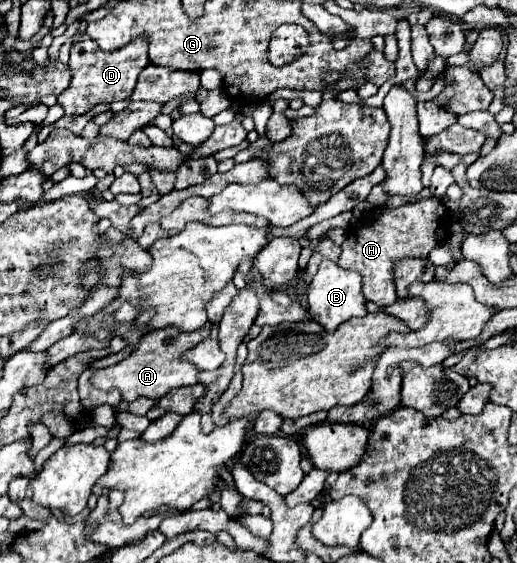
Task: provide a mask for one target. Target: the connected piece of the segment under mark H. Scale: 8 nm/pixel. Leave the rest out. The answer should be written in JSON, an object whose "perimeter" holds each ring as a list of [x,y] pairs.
{"perimeter":[[[420,199],[418,203],[402,205],[390,211],[382,211],[360,221],[346,241],[340,245],[342,255],[338,265],[344,269],[354,269],[362,275],[362,291],[368,301],[376,305],[390,305],[396,301],[394,293],[394,265],[402,259],[426,259],[428,253],[448,239],[446,207],[440,199]]]}

